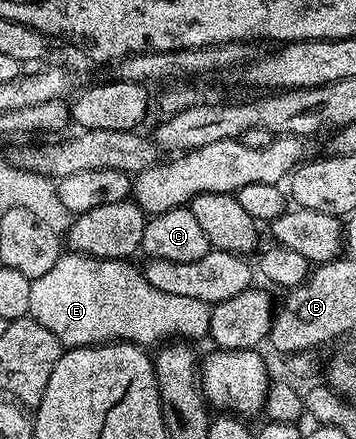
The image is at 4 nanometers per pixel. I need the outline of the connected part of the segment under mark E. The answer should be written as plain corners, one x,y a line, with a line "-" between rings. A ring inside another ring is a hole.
69,251
61,254
58,262
54,262
53,268
42,274
42,278
33,280
28,316
46,326
46,330
50,330
50,334
54,334
65,349
70,349
90,348
93,344
109,342
156,346
173,338
183,338
188,342
203,341
210,330
211,313
209,304
198,302
198,298
182,298
178,294
154,290
154,286
146,282
143,271
127,259
106,260

